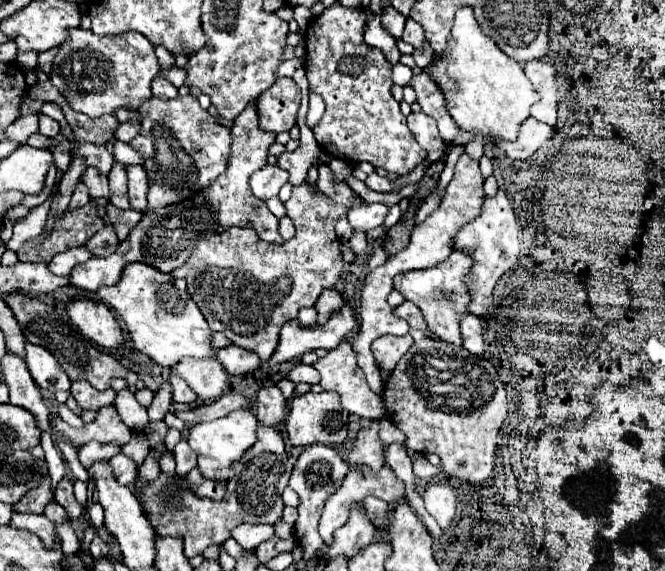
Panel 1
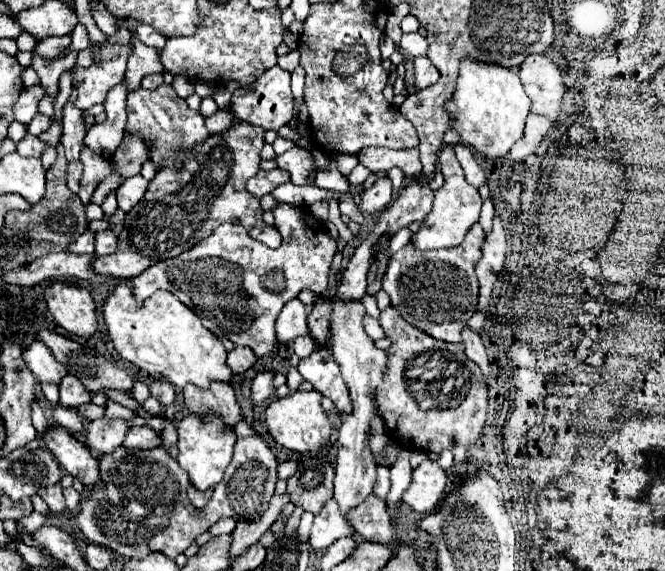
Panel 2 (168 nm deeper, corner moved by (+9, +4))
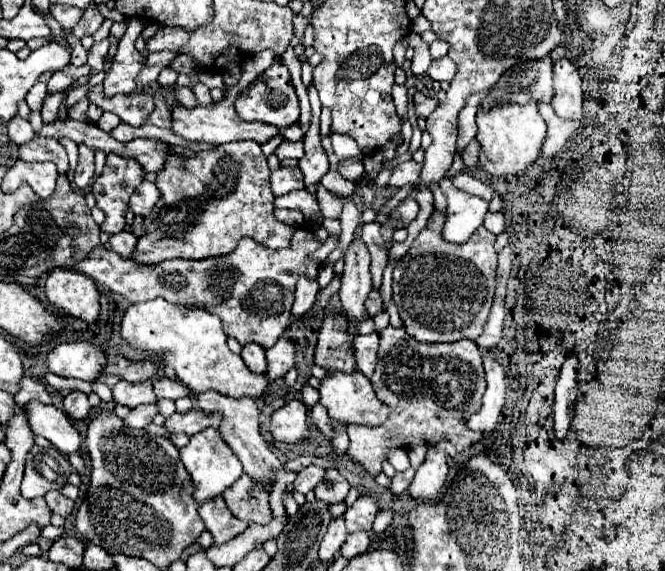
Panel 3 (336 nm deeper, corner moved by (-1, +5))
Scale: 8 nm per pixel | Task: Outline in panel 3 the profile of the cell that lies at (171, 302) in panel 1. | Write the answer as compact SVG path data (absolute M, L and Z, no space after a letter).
M161 297L135 303L127 309L121 323L123 339L151 355L165 355L163 363L175 369L175 375L193 393L213 389L227 397L251 397L261 399L269 391L267 375L255 375L249 371L245 361L231 353L227 347L227 335L221 329L219 317L205 313L199 307L173 305Z

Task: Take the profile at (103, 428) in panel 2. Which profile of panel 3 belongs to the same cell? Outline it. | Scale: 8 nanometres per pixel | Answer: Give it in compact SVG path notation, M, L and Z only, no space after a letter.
M147 403L147 405L139 405L135 409L131 409L129 417L125 419L125 425L127 427L133 427L133 429L145 429L153 417L159 413L159 407L157 403Z

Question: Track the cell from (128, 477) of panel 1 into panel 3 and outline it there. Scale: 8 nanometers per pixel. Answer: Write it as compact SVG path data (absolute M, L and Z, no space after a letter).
M191 409L187 413L175 413L165 421L165 427L171 433L187 433L191 437L193 433L199 433L207 427L219 429L219 413L203 413L201 409Z

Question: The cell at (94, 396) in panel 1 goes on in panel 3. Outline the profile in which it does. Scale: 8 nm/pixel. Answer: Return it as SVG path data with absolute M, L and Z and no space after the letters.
M71 391L69 395L63 397L63 411L67 413L69 419L73 421L81 421L81 419L87 419L89 411L91 411L91 405L87 401L87 395L81 393L81 391Z

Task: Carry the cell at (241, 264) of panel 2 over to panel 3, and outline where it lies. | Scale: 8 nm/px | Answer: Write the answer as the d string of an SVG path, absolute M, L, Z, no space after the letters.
M301 227L295 229L295 235L287 249L273 251L251 241L249 237L243 237L237 249L225 257L211 257L201 261L171 259L157 265L139 265L131 259L125 261L121 255L99 245L87 255L87 259L75 265L75 271L119 293L131 303L163 297L169 303L201 307L221 317L225 335L235 337L241 345L257 343L267 349L275 345L275 341L289 325L297 279L301 275L319 275L319 267L307 261L307 257L319 247L321 245L315 233Z

